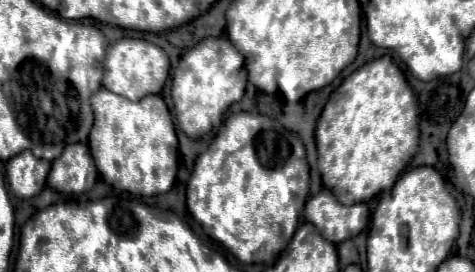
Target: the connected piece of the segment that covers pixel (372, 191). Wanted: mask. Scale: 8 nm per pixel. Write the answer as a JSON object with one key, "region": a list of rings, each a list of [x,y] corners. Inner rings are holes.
{"region":[[[388,55],[374,59],[354,71],[342,81],[342,85],[330,95],[318,125],[316,125],[316,149],[318,149],[318,169],[322,173],[322,183],[330,189],[336,199],[344,205],[366,203],[380,191],[392,189],[398,175],[412,161],[419,143],[419,111],[414,91],[406,83],[404,73],[392,63]]]}

